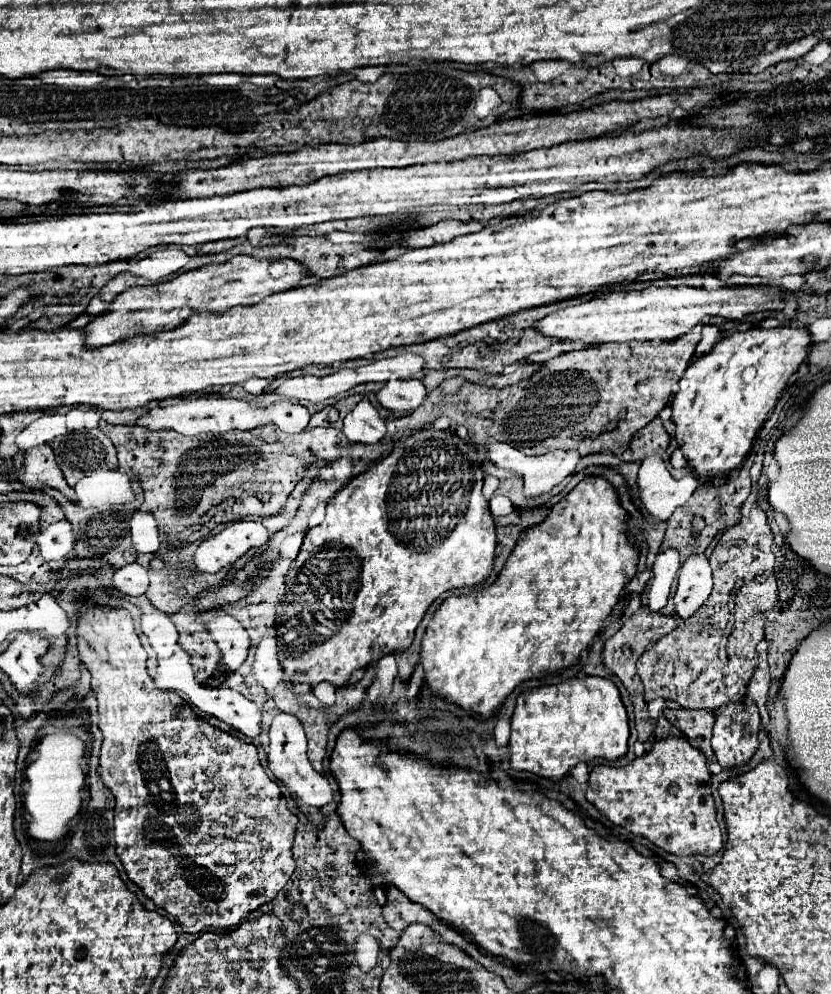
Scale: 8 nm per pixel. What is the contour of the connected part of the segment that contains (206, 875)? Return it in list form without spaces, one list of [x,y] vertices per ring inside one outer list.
[[[77,597],[73,601],[77,607],[77,649],[83,665],[89,669],[93,675],[91,687],[93,693],[99,701],[99,727],[103,731],[103,747],[101,747],[101,779],[103,783],[111,789],[115,797],[115,843],[117,843],[117,855],[133,883],[137,883],[143,893],[155,901],[157,907],[163,907],[171,917],[175,917],[185,933],[201,933],[207,929],[233,929],[241,921],[247,919],[251,911],[261,907],[263,903],[271,901],[283,885],[289,881],[291,873],[295,871],[295,861],[291,855],[291,843],[295,837],[295,825],[297,825],[297,815],[293,815],[287,807],[287,801],[281,793],[281,787],[269,779],[265,769],[261,767],[259,761],[259,751],[253,743],[245,743],[245,739],[221,731],[213,725],[209,725],[203,717],[195,715],[195,711],[187,705],[185,699],[181,699],[175,691],[161,691],[153,685],[147,669],[145,669],[145,659],[147,653],[135,633],[133,617],[127,609],[117,609],[117,607],[101,607],[89,601],[89,597]]]

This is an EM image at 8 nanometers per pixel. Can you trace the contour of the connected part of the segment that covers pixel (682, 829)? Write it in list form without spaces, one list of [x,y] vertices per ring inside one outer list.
[[[663,737],[655,741],[651,751],[619,769],[595,765],[589,773],[585,797],[611,823],[647,837],[667,853],[713,855],[723,847],[707,759],[685,737]]]

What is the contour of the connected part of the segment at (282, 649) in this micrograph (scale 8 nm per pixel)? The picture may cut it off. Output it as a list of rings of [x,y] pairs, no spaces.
[[[427,427],[427,429],[419,429],[413,435],[407,437],[407,441],[403,445],[395,445],[393,451],[375,461],[365,473],[353,477],[349,481],[347,487],[343,487],[341,491],[335,493],[335,497],[331,497],[331,501],[327,503],[327,513],[321,525],[311,527],[305,535],[305,541],[301,545],[301,551],[295,559],[295,567],[291,571],[291,575],[295,575],[289,583],[289,589],[337,589],[337,595],[341,597],[343,605],[339,611],[331,611],[331,619],[325,617],[323,611],[319,611],[313,605],[293,605],[293,611],[277,611],[277,637],[279,637],[279,659],[281,665],[285,669],[285,679],[293,685],[297,683],[305,683],[309,687],[321,683],[321,681],[329,681],[335,687],[343,687],[349,683],[349,677],[355,669],[359,667],[367,667],[373,661],[379,661],[383,655],[395,653],[395,651],[403,651],[413,643],[413,635],[417,625],[421,623],[425,611],[429,609],[429,605],[443,593],[455,587],[465,587],[465,585],[477,585],[483,583],[491,569],[493,569],[493,557],[495,557],[495,545],[497,545],[497,533],[495,533],[495,519],[489,511],[489,503],[485,499],[485,495],[481,493],[483,487],[483,465],[475,465],[467,459],[467,455],[473,451],[473,447],[469,445],[469,439],[457,437],[453,435],[449,429],[435,429],[435,427]]]

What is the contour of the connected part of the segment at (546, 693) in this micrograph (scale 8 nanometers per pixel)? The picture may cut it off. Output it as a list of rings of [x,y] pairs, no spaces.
[[[585,675],[585,677],[571,677],[557,685],[543,685],[535,689],[525,689],[517,697],[515,713],[511,717],[511,739],[509,739],[509,763],[517,771],[531,771],[541,777],[561,779],[565,777],[579,761],[593,761],[593,759],[609,759],[615,761],[627,753],[629,741],[629,723],[627,711],[623,707],[619,689],[611,679]]]

